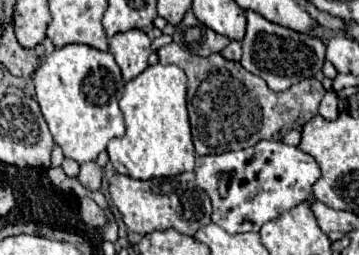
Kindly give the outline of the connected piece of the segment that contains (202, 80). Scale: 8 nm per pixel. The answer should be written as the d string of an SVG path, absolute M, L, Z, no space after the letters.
M176 43L158 49L160 63L178 65L188 77L188 115L192 125L194 149L198 155L216 155L246 149L262 139L280 141L290 129L304 125L318 113L318 103L326 89L318 79L304 79L288 91L272 91L262 77L242 69L240 63L224 59L220 53L196 57L182 51Z

